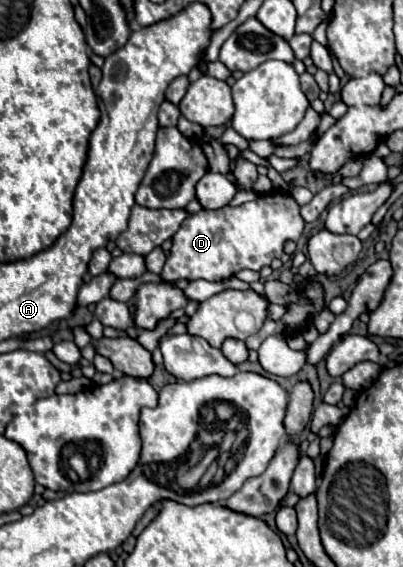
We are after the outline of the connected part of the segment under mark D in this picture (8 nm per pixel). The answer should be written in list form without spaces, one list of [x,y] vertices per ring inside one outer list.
[[[263,193],[255,201],[239,207],[221,207],[215,211],[199,211],[183,221],[183,227],[173,235],[171,255],[163,267],[161,277],[177,279],[207,279],[219,281],[235,275],[241,269],[259,271],[275,257],[283,255],[285,241],[297,241],[303,233],[303,217],[299,205],[289,193]]]

